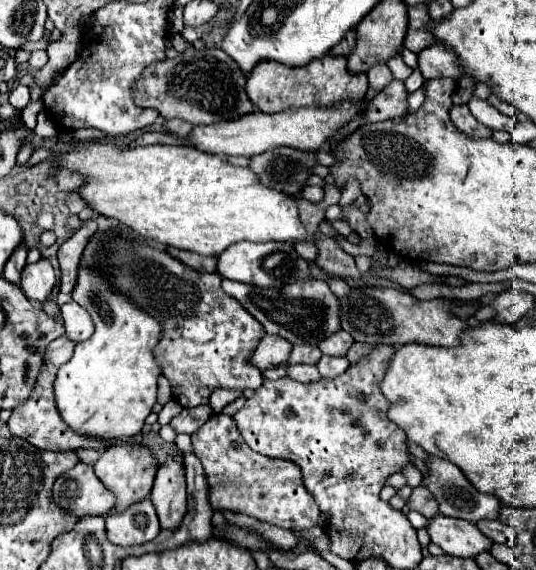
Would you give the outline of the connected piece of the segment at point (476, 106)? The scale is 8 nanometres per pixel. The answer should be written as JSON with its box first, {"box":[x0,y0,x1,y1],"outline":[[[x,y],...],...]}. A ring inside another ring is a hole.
{"box":[468,96,514,130],"outline":[[[476,96],[470,100],[468,108],[470,108],[470,112],[472,112],[482,124],[486,124],[486,126],[492,128],[492,130],[510,130],[512,124],[514,124],[512,118],[504,116],[502,112],[498,112],[496,108],[492,108],[486,100],[478,100]]]}

